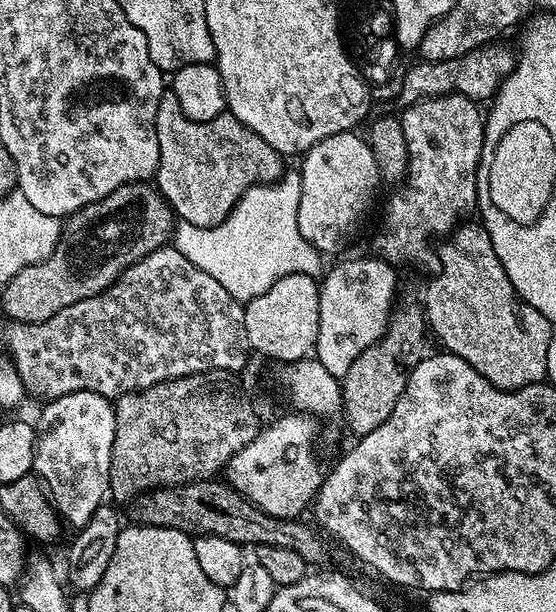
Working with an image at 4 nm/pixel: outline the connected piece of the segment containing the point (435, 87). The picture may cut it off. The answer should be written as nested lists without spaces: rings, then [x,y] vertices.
[[[493,41],[468,51],[462,57],[450,57],[446,61],[416,61],[413,67],[411,64],[404,72],[399,102],[411,105],[439,95],[461,95],[477,101],[491,100],[506,76],[516,68],[517,58],[517,52],[512,52],[504,41]]]

